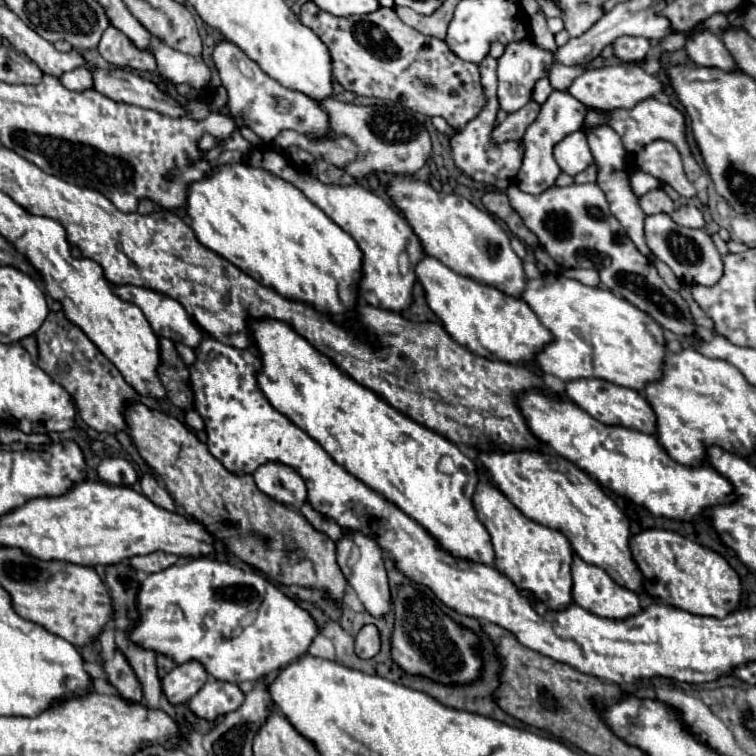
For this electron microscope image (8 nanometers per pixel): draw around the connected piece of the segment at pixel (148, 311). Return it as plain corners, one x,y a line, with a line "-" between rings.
114,286
114,294
124,302
136,304
158,336
174,342
180,340
190,348
198,346
198,342
204,338
202,330
196,330
196,324
190,320
190,316
186,318
186,310
164,294
138,286

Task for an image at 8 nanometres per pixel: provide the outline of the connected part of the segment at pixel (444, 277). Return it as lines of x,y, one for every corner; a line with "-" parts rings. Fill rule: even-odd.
424,256
416,264
416,278
424,288
430,310
442,322
444,330
474,354
502,362
528,362
552,340
550,330
540,324
538,316
524,300
508,296
494,286
476,282
474,278
460,276
432,256

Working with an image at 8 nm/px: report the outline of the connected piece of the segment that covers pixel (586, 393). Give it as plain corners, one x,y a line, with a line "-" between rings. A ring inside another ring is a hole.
580,378
580,380
566,382
566,396
570,402
586,410
592,418
596,418
602,424
624,426
624,428
632,428
644,434
654,434
656,430
656,418
654,418
652,408
642,398
642,394
632,388
624,388
624,386
618,386
600,378

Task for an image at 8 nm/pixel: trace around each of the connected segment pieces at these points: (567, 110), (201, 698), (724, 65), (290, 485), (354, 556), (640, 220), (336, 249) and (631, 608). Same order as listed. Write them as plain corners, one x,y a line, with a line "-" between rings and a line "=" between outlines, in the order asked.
552,92
550,98
546,100
546,104
542,104
538,118
528,126
528,130
522,138
526,144
526,152
524,152
522,168
516,178
516,186
522,192
540,194
540,192
548,190
550,186
554,186
554,180
560,174
560,166
554,160
554,146
558,142
562,142
568,134
582,128
582,114
586,114
586,110
588,108
582,106
576,98
572,98
568,92
=
208,680
202,690
190,700
190,712
202,720
214,722
218,716
236,710
244,700
244,694
236,684
=
710,30
690,32
684,48
686,48
690,60
698,66
714,66
720,70
734,70
736,68
734,58
730,56
730,52
722,44
722,40
=
260,466
254,474
254,482
258,490
262,490
266,496
270,496
276,502
282,502
284,506
300,508
306,502
306,486
290,466
=
344,532
344,538
340,542
336,542
336,550
338,550
338,566
344,572
348,584
356,590
356,594
362,600
368,614
382,620
392,606
392,596
390,596
390,588
388,588
388,578
386,578
380,546
372,538
366,538
364,534
346,534
=
598,126
598,130
590,130
588,136
588,144
590,144
590,150
592,150
592,156
594,156
594,162
598,166
598,186
604,190
608,202
610,202
610,212
618,218
618,222
622,224
622,228
626,230
626,234
630,236
630,240
636,244
636,248
650,258
650,250
646,246
646,240
644,240
644,220
646,220
646,214
642,212
640,204
638,204
638,198
634,198
632,190
630,190
630,170
634,168
634,164
630,166
630,160
628,160
628,154
618,138
618,134
614,134
614,130
610,130
608,126
=
220,164
214,166
210,174
206,174
202,180
196,180
188,186
188,196
186,196
186,212
190,216
190,226
196,234
196,238
210,250
214,250
218,256
226,258
228,262
234,262
234,266
238,266
242,272
250,274
252,278
258,278
258,282
262,282
264,286
274,286
274,290
278,290
278,294
286,294
286,298
306,298
306,302
314,302
314,308
322,310
324,314
330,314
334,318
334,322
342,322
346,320
346,316
354,314
354,306
356,306
356,284
362,276
362,252
358,248
358,244
354,242
354,238
350,234
346,234
338,224
334,224
316,204
312,204
294,184
278,178
276,174
264,170
264,168
254,168
248,164
=
574,556
574,566
572,566
572,578
574,578
574,588
572,588
572,594
574,594
574,602
578,606
582,606
584,610
590,610
592,614
600,616
600,618
608,618
608,620
626,620
630,616
636,616
642,612
642,606
640,606
640,600
638,600
638,594
624,588
624,586
618,586
608,574
606,570
598,568
598,566
592,566
588,562
584,562
582,558

